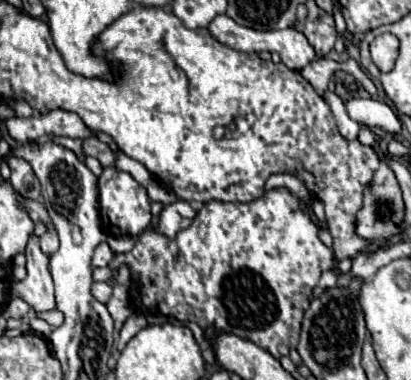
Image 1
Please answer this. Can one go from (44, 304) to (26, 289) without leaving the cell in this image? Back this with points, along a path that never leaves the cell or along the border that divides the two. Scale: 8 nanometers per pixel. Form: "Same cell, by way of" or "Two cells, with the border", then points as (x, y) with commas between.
Same cell, by way of (36, 299)

